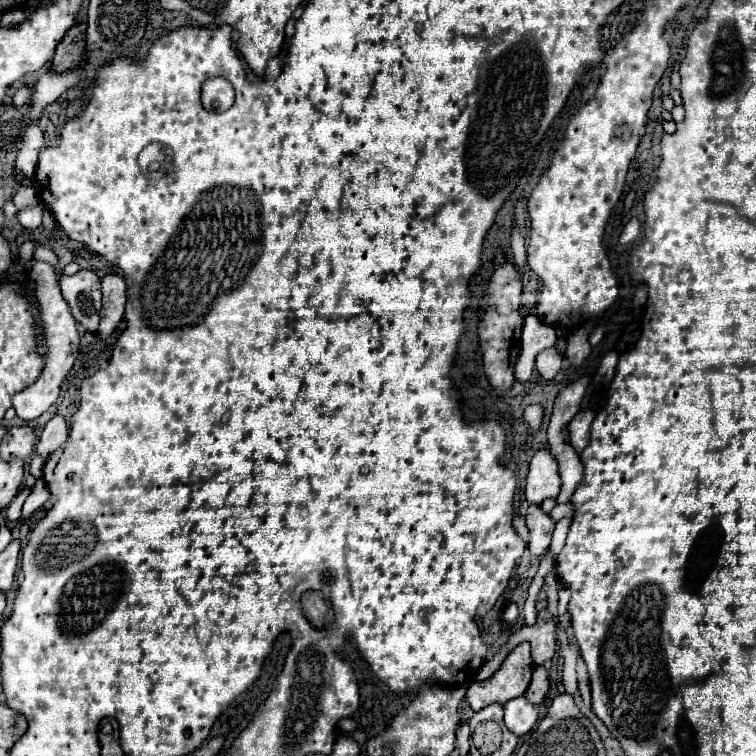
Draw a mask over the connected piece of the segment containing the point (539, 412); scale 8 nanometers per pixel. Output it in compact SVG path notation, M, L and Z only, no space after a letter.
M529 404L523 410L523 420L531 426L531 430L537 430L541 426L541 420L543 420L543 408L539 404Z

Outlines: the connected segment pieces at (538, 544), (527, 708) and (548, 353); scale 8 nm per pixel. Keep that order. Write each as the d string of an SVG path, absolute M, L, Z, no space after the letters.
M529 506L527 510L527 530L531 552L545 552L551 544L555 522L547 516L541 506Z
M519 696L519 698L505 702L503 710L505 710L505 726L517 736L527 734L539 716L535 706L531 702L527 702L525 696Z
M556 346L549 348L549 350L543 350L541 354L537 354L537 360L535 360L535 368L539 370L539 374L547 380L553 380L553 376L561 370L563 366L564 354L562 354Z

